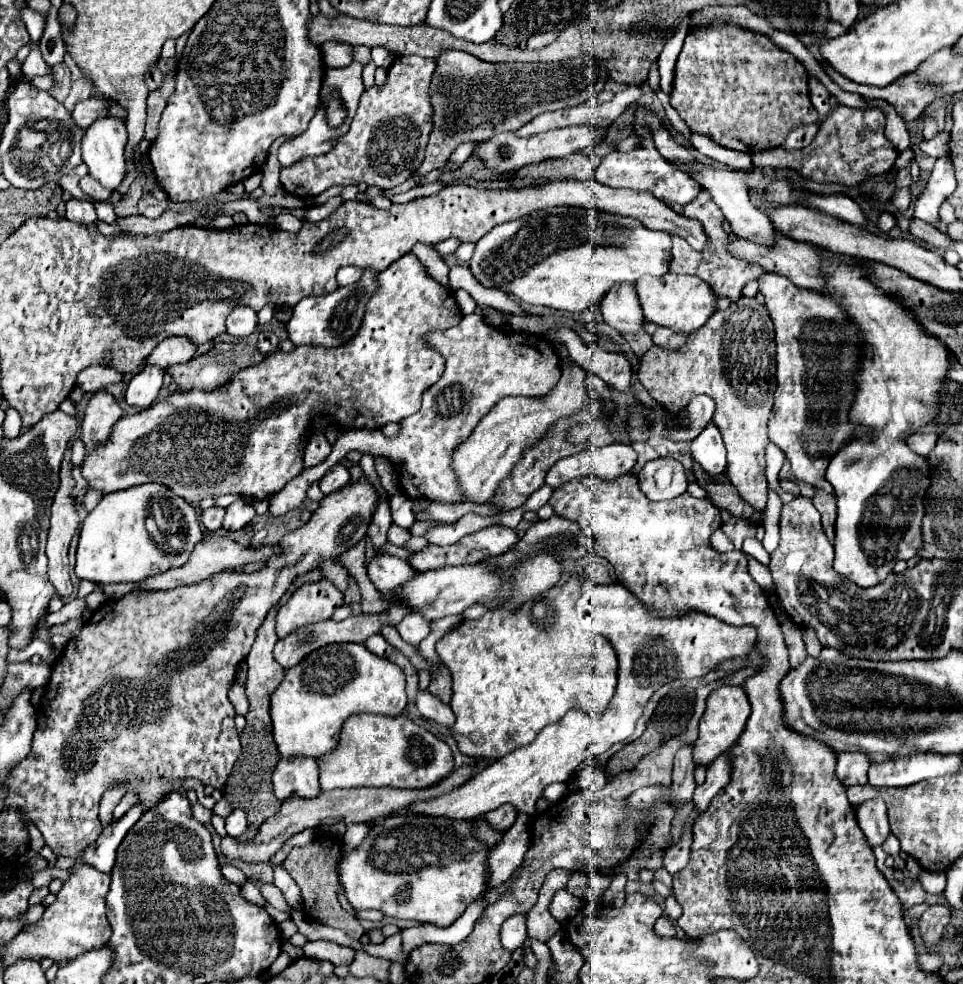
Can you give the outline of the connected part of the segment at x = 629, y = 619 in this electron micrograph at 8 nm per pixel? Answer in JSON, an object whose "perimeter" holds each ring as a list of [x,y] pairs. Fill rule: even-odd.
{"perimeter":[[[586,579],[582,583],[578,607],[582,623],[590,623],[590,631],[604,635],[620,659],[618,685],[608,709],[600,717],[588,715],[578,707],[568,711],[560,721],[544,727],[530,745],[524,745],[510,755],[486,765],[462,787],[440,795],[438,799],[416,803],[416,807],[400,811],[402,815],[422,813],[432,817],[442,815],[450,819],[476,819],[504,803],[512,803],[518,811],[534,815],[536,801],[546,785],[568,781],[568,777],[582,761],[598,757],[614,743],[620,743],[634,733],[634,727],[642,717],[646,703],[662,685],[674,679],[706,675],[726,659],[748,655],[756,645],[754,627],[732,627],[720,619],[712,619],[712,615],[702,615],[700,611],[688,611],[676,619],[660,619],[648,615],[644,603],[640,603],[636,595],[632,595],[620,583],[596,585]]]}

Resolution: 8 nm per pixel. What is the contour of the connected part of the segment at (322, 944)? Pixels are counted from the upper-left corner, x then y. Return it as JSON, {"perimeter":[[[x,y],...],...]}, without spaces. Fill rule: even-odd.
{"perimeter":[[[308,941],[304,945],[306,957],[316,957],[320,961],[330,961],[332,965],[350,965],[354,961],[354,949],[342,947],[332,941]]]}

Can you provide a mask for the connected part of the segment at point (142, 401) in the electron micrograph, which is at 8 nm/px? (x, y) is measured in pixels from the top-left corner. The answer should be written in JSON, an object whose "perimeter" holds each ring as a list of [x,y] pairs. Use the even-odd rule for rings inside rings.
{"perimeter":[[[144,365],[128,383],[126,389],[126,403],[134,407],[150,407],[158,397],[158,391],[164,381],[164,369],[156,365]]]}

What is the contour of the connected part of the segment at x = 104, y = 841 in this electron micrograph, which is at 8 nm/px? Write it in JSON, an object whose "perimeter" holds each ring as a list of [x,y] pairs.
{"perimeter":[[[136,803],[124,817],[120,817],[116,823],[110,823],[108,827],[102,829],[100,837],[96,839],[94,845],[90,845],[84,851],[84,861],[88,865],[92,865],[94,869],[102,871],[102,873],[110,873],[116,861],[116,849],[122,843],[124,835],[132,829],[132,825],[144,815],[144,807],[140,807],[140,803]]]}

